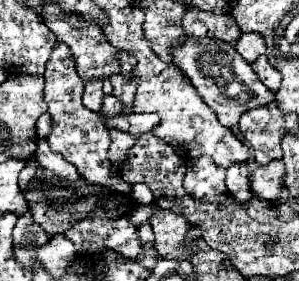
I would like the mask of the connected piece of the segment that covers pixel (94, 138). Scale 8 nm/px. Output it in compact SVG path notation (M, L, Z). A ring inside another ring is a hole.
M58 44L46 64L46 88L44 88L44 98L48 104L48 114L52 116L54 128L50 132L50 136L46 138L52 152L60 154L66 162L70 162L72 166L76 166L78 174L82 178L86 178L88 182L98 182L104 188L116 190L116 192L124 192L130 194L132 186L126 184L118 174L112 172L110 160L106 156L108 146L110 146L110 136L108 136L108 128L100 122L96 112L90 112L82 106L82 94L84 94L84 82L82 78L78 78L76 74L76 66L74 66L74 58L70 56L70 50L66 44Z

